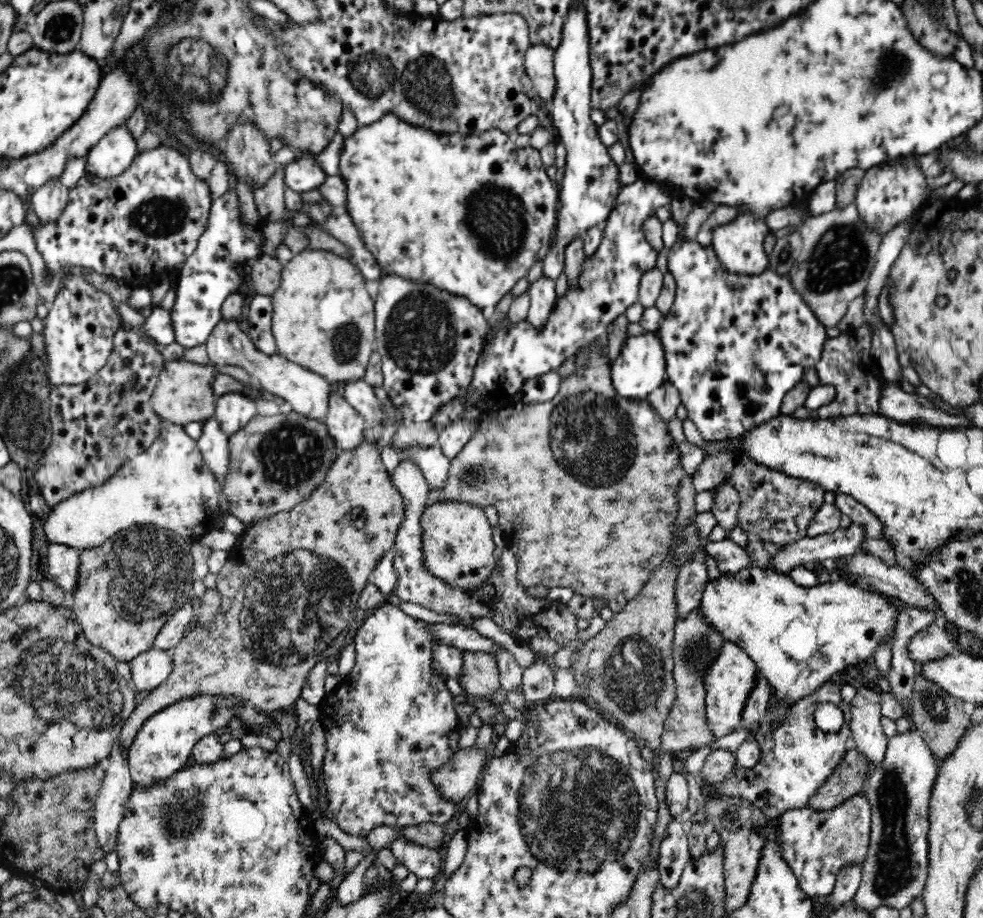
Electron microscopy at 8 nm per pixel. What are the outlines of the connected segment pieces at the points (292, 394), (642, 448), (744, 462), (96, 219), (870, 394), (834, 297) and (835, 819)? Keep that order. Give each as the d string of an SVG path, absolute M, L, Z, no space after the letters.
M221 320L216 324L205 342L207 354L211 362L221 366L240 366L248 375L266 392L284 398L292 406L292 410L305 416L325 422L328 412L328 398L332 385L321 375L315 374L307 368L302 368L299 364L290 362L281 354L268 356L260 352L251 343L252 339L240 330L238 321Z
M594 342L588 343L583 347L579 348L579 351L576 351L574 356L576 358L580 358L580 368L578 368L578 372L574 372L572 376L566 376L566 378L562 377L561 387L558 391L558 394L552 400L548 402L542 402L540 404L533 404L525 406L524 402L521 400L523 397L523 392L518 386L518 402L516 404L510 404L510 406L506 406L506 408L502 408L502 410L508 410L508 414L510 415L503 422L494 422L492 419L493 414L498 414L500 410L496 410L496 412L482 412L482 410L478 410L478 414L480 415L488 415L489 417L485 417L483 420L479 420L477 428L473 431L473 434L470 440L463 446L462 450L458 452L458 454L450 460L450 470L448 470L448 476L446 476L446 482L444 482L444 488L442 490L433 490L429 488L428 490L428 498L432 493L433 496L437 495L439 498L439 502L442 501L462 501L472 503L484 508L485 506L492 505L496 507L497 515L499 519L500 528L503 532L503 538L506 540L506 548L509 548L514 556L516 557L517 562L517 580L520 584L520 587L523 587L525 590L532 586L545 586L550 588L570 588L573 590L575 594L586 596L588 599L594 600L594 598L603 598L605 605L604 608L609 608L614 611L614 613L621 612L627 605L628 602L631 602L638 594L640 590L643 590L648 579L652 578L652 574L655 573L655 570L659 568L662 564L662 561L665 559L666 553L671 547L671 540L674 537L675 532L675 522L677 519L677 514L679 511L679 502L676 498L676 491L678 490L678 485L680 484L682 477L686 475L686 471L684 471L684 467L682 467L680 463L680 449L678 449L678 443L672 440L672 437L668 434L667 431L667 423L660 418L660 415L655 412L654 407L649 402L646 402L644 399L644 404L633 404L632 402L626 402L621 400L618 393L616 393L616 389L612 387L612 379L611 379L611 367L610 367L610 358L608 357L608 353L605 351L598 351L594 349Z
M744 454L737 459L728 479L740 497L738 526L761 539L770 549L783 547L806 537L806 528L826 501L825 493L828 492L824 487L817 485L816 481L805 481L769 469L768 466L759 465Z
M162 145L152 150L137 151L132 165L128 166L128 170L122 172L120 176L105 179L88 176L89 174L85 174L85 176L79 178L76 186L69 189L68 202L61 215L54 222L46 223L40 219L40 226L36 230L32 230L36 248L43 256L45 268L49 272L49 278L52 278L50 284L56 282L56 277L59 276L61 267L69 265L123 280L132 289L152 289L156 282L160 282L162 278L168 275L169 271L177 269L183 262L186 262L186 259L196 250L201 235L205 232L205 228L208 227L208 214L212 206L212 195L210 195L210 187L208 187L207 181L192 173L189 158L184 156L184 154L174 148Z
M865 323L853 330L846 330L824 342L822 358L816 363L820 385L834 385L836 396L828 406L820 406L817 418L845 417L848 415L881 415L879 400L883 393L884 379L875 367L871 354L871 328Z
M855 202L846 208L809 216L798 232L803 245L800 256L789 270L792 285L825 327L837 326L848 304L865 292L884 234L863 222Z
M866 794L854 795L828 811L817 811L806 806L786 811L778 823L778 841L782 857L796 875L800 888L815 900L829 895L834 878L846 864L864 862L870 842L870 803Z

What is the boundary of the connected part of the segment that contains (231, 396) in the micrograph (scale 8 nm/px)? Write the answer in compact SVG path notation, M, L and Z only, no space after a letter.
M226 392L216 397L215 417L219 427L229 437L244 428L244 425L256 415L256 400L241 392Z

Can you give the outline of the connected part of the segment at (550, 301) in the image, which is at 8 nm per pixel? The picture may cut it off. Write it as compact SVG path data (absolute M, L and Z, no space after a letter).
M541 275L538 280L529 286L527 292L530 296L530 306L527 317L528 322L538 330L542 330L548 322L548 316L555 304L555 281Z

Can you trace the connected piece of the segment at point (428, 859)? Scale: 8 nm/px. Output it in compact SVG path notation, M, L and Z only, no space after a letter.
M405 837L393 841L390 848L397 863L406 866L409 872L414 872L418 879L435 878L442 868L439 850L414 844Z

